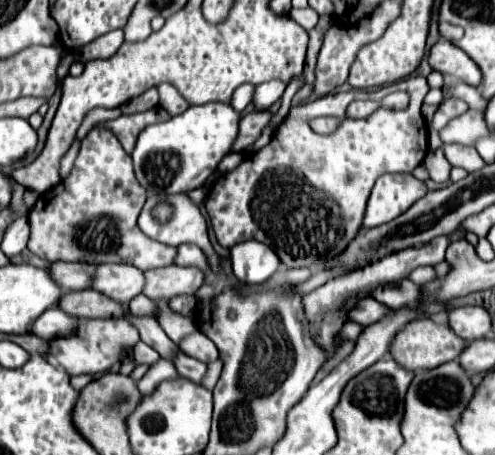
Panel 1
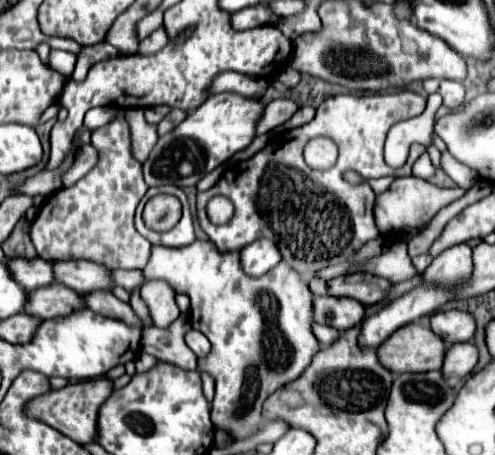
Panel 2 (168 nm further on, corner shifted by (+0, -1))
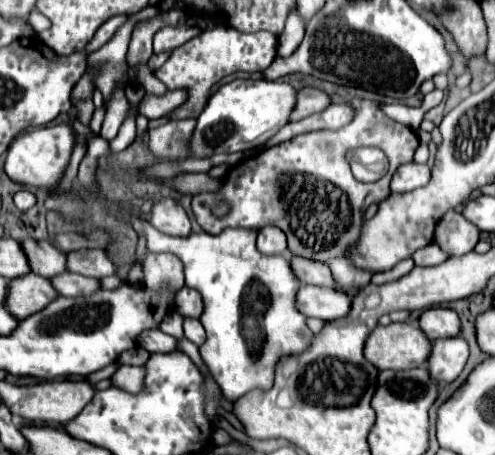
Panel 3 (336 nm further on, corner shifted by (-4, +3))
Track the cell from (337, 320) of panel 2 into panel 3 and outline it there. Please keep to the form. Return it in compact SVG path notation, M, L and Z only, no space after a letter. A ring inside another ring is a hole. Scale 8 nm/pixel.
M300 286L296 292L296 308L304 316L320 320L336 320L348 314L350 296L322 286Z

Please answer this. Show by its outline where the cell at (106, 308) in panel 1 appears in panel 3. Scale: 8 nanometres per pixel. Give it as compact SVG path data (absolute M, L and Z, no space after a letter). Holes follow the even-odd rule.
M30 272L26 276L8 282L8 294L4 298L4 306L14 318L24 320L40 312L56 296L58 294L48 278L40 278Z

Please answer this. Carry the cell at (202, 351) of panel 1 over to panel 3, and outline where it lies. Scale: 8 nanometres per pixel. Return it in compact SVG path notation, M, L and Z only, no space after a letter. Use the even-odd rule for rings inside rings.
M184 318L184 336L200 346L204 344L206 332L204 332L204 326L196 318Z

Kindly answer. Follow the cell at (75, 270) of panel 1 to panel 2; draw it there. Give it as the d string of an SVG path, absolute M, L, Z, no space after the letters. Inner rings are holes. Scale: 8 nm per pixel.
M14 258L8 260L8 266L12 266L12 274L16 274L16 282L24 282L28 290L38 290L56 282L52 268L54 264L42 258L32 258L32 260Z

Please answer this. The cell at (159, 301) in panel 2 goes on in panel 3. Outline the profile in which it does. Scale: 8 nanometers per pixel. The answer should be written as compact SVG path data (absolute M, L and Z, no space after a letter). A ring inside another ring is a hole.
M148 252L146 262L142 260L144 284L146 288L160 288L170 286L172 290L180 290L184 286L184 272L182 262L174 254L152 254Z

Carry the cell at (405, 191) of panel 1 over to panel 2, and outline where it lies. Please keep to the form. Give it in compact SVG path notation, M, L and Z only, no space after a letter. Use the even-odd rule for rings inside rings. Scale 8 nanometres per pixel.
M416 176L396 178L382 194L376 196L374 220L376 220L380 234L390 234L390 232L398 230L400 226L420 226L420 222L426 222L428 218L432 218L432 214L436 214L440 208L448 206L450 202L458 200L462 194L464 194L464 190L460 187L444 190L444 188L438 188Z

